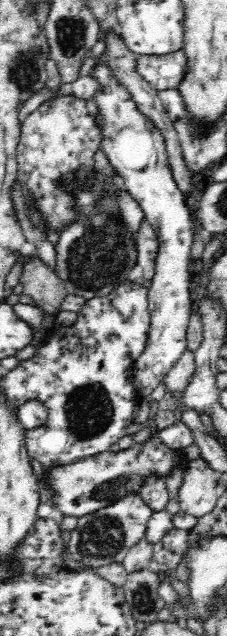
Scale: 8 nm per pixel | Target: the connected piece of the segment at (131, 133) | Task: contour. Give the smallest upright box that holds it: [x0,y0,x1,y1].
[93,61,196,398]

